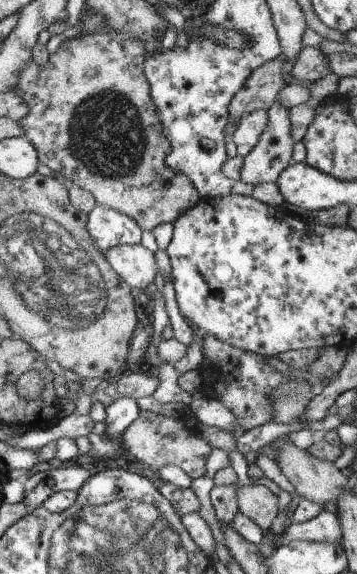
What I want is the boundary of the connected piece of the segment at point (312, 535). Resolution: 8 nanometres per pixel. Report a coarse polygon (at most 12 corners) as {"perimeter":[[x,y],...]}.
{"perimeter":[[322,510],[308,522],[292,522],[277,542],[340,545],[341,524]]}

